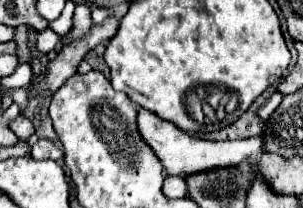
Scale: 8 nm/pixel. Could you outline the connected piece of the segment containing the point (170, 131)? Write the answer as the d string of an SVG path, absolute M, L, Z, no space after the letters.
M138 108L138 132L142 140L150 146L150 150L156 154L156 158L162 162L166 174L180 176L180 174L192 174L192 172L202 172L208 168L218 168L218 166L234 166L242 162L242 158L252 156L256 152L264 152L264 138L256 136L250 140L226 140L226 142L210 142L202 138L194 138L182 130L178 130L172 122L162 120L150 110Z

